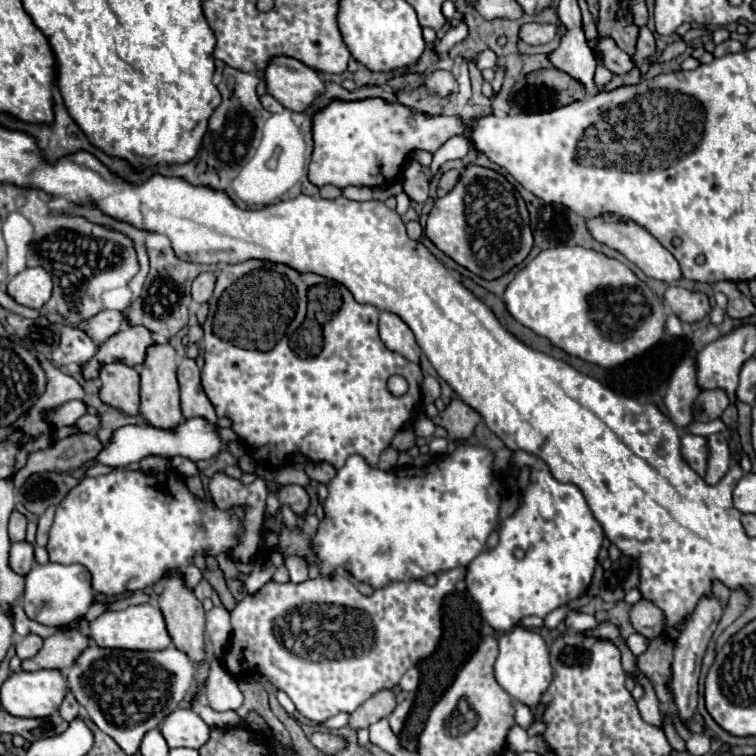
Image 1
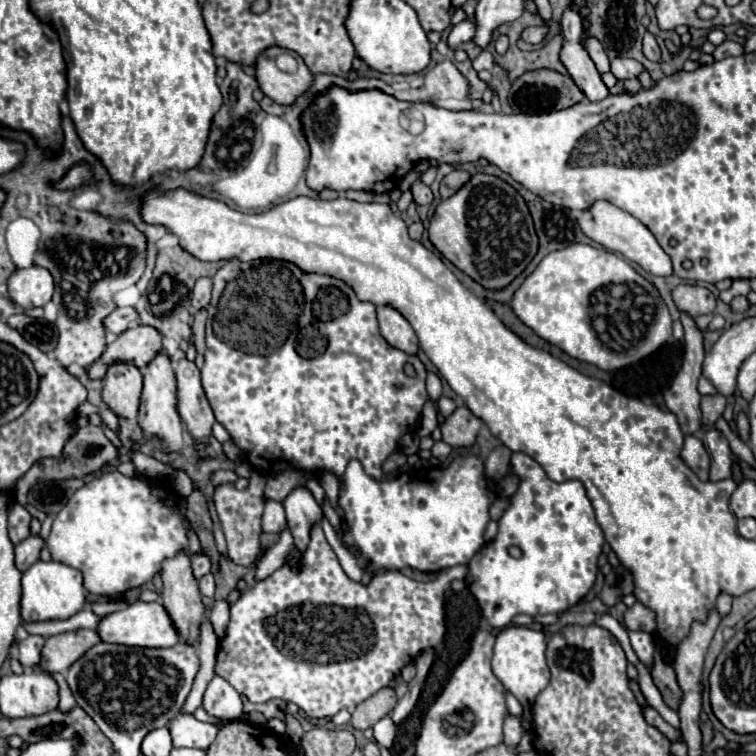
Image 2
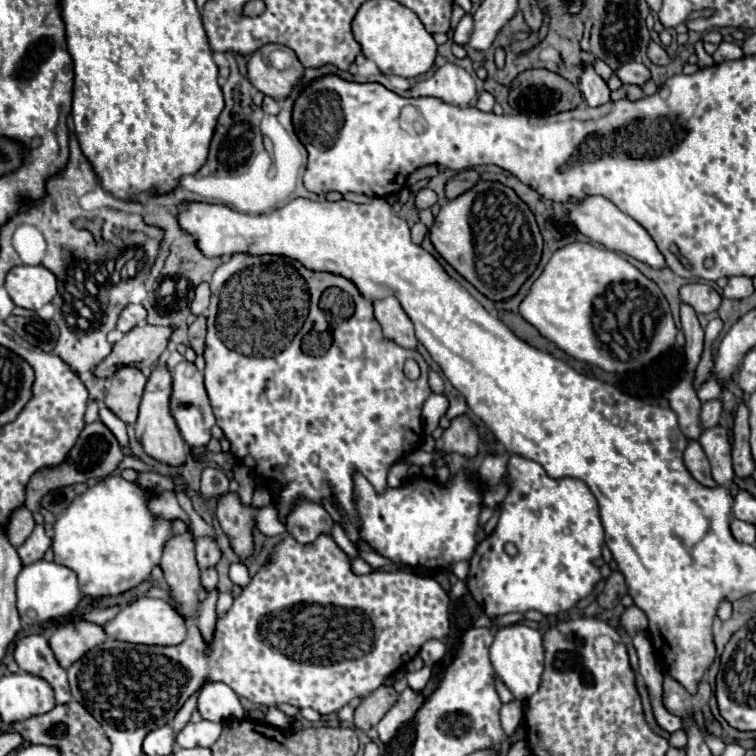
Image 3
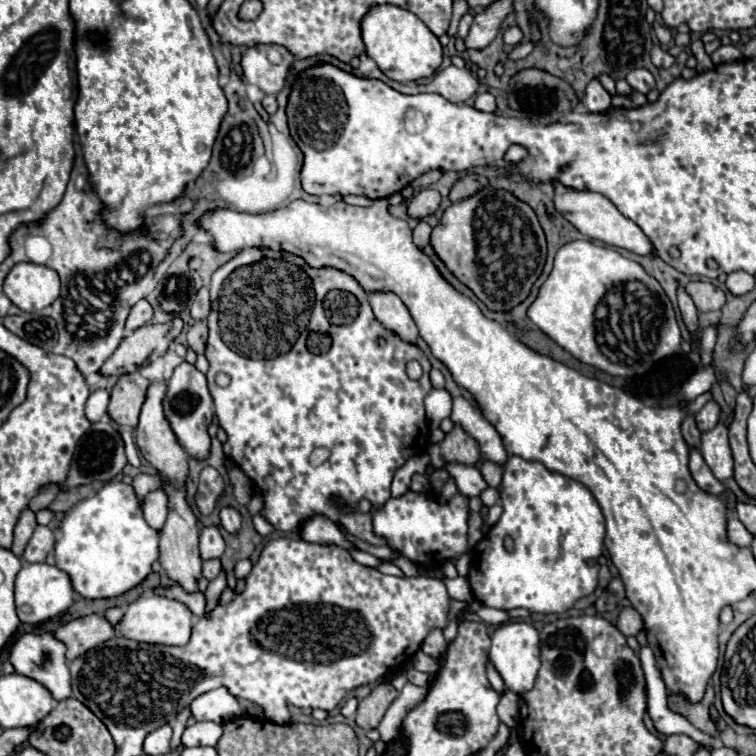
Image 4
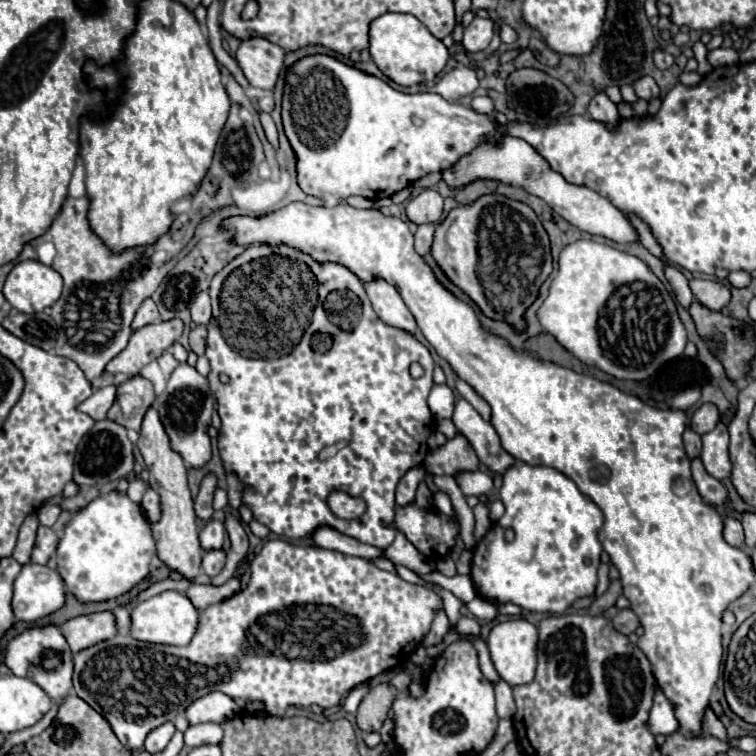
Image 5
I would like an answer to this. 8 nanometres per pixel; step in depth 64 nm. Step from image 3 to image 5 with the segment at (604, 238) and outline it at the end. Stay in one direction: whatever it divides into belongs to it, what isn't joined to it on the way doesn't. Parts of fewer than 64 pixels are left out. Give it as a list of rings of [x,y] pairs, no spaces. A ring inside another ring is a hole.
[[[500,132],[496,134],[496,140],[502,142],[500,148],[498,148],[498,144],[482,144],[472,154],[460,158],[460,162],[452,170],[442,172],[444,182],[448,186],[460,188],[472,180],[490,178],[490,180],[500,180],[510,186],[522,186],[526,192],[540,196],[546,204],[550,204],[550,208],[556,214],[560,214],[564,220],[568,220],[572,226],[580,228],[582,232],[588,232],[592,236],[602,236],[602,238],[618,242],[618,244],[640,242],[640,236],[638,236],[636,228],[632,226],[632,222],[608,198],[600,196],[598,192],[594,192],[586,186],[568,184],[558,172],[550,170],[546,160],[528,142],[524,142],[520,138],[502,136]]]

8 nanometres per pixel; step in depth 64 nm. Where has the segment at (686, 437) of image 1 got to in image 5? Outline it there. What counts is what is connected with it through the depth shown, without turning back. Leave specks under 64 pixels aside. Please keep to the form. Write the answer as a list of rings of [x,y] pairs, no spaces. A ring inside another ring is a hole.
[[[694,458],[694,460],[692,460],[692,478],[694,478],[694,482],[696,482],[696,486],[698,486],[698,492],[702,494],[704,502],[714,504],[714,506],[718,506],[718,508],[724,506],[728,492],[726,492],[726,488],[722,486],[720,480],[716,480],[714,476],[710,476],[710,474],[704,470],[700,458]]]

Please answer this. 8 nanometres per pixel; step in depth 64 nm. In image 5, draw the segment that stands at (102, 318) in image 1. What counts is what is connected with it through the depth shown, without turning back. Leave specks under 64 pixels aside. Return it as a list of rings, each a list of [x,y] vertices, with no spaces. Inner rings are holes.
[[[148,298],[144,300],[144,304],[140,304],[140,308],[136,310],[136,316],[132,320],[132,330],[138,330],[146,324],[152,324],[152,322],[158,322],[160,320],[160,314],[158,314],[158,308],[156,304]]]

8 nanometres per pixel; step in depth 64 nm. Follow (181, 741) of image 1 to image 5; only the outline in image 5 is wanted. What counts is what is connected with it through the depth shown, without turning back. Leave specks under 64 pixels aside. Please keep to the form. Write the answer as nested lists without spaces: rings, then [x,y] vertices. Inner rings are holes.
[[[194,724],[184,732],[184,744],[190,748],[202,744],[220,744],[222,740],[222,726],[220,724]]]

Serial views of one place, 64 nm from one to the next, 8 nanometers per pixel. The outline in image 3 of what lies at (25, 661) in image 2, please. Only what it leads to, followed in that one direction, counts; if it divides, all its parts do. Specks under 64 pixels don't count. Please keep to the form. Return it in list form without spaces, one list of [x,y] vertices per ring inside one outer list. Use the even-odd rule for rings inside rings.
[[[32,634],[22,638],[16,644],[14,658],[24,672],[40,676],[52,684],[58,704],[68,704],[72,700],[70,686],[66,680],[66,670],[56,662],[48,646],[48,640],[42,634]]]

